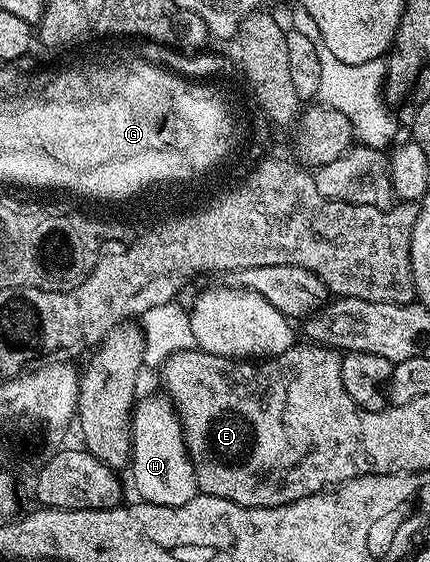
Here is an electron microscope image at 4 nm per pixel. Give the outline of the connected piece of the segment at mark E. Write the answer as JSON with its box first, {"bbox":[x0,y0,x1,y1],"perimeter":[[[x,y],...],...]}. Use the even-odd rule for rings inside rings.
{"bbox":[161,350,407,508],"perimeter":[[[202,350],[172,352],[161,368],[166,395],[181,421],[185,440],[187,436],[186,447],[195,448],[193,471],[198,491],[247,508],[286,504],[341,480],[370,476],[375,472],[377,452],[389,450],[379,460],[393,462],[407,442],[401,434],[381,428],[385,418],[377,418],[377,410],[358,408],[345,388],[335,394],[281,390],[281,398],[275,400],[241,400],[229,396],[228,357]],[[247,420],[253,422],[253,434],[247,434]]]}

